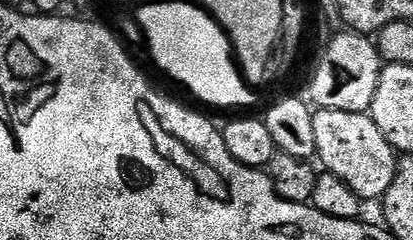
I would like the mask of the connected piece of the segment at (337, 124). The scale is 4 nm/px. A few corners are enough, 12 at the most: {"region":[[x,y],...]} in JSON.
{"region":[[316,110],[318,162],[364,201],[393,185],[397,152],[367,113]]}

